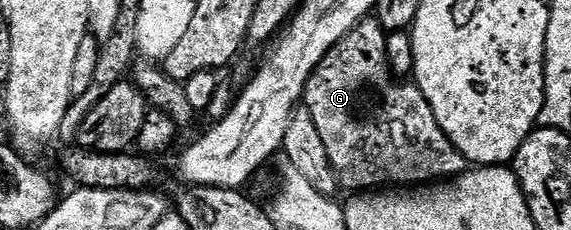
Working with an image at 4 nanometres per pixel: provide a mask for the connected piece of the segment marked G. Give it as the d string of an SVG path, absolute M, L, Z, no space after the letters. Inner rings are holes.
M367 18L357 24L341 42L322 59L320 66L308 78L304 107L311 112L315 124L316 140L326 151L326 160L334 176L349 191L361 194L367 190L382 190L387 186L421 186L461 176L467 171L468 161L456 150L456 146L440 130L434 121L432 106L417 86L410 92L410 137L402 144L398 133L398 96L394 93L392 69L386 58L387 33L377 19Z

